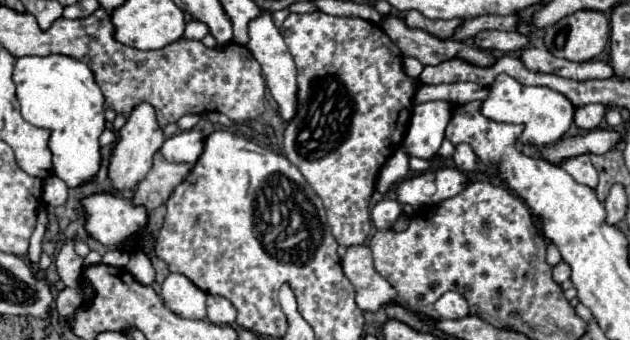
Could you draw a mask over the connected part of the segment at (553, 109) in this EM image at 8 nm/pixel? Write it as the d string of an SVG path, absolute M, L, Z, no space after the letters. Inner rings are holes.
M499 74L489 86L489 96L481 102L481 114L493 122L505 124L523 124L523 132L519 136L521 144L531 146L547 146L563 138L563 134L573 124L575 106L559 92L545 86L523 86L515 78L507 74Z

